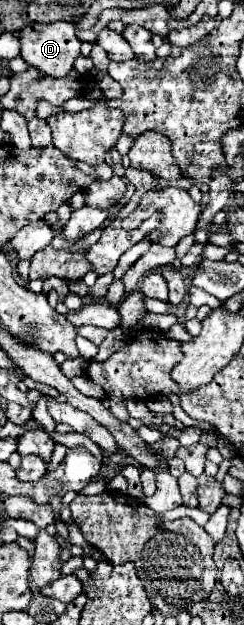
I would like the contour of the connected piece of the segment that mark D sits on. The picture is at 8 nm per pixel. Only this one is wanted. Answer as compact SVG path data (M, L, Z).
M55 21L55 23L31 23L19 31L21 41L21 57L35 69L51 77L63 77L73 69L75 59L81 55L79 47L81 41L75 35L75 25L69 21Z

